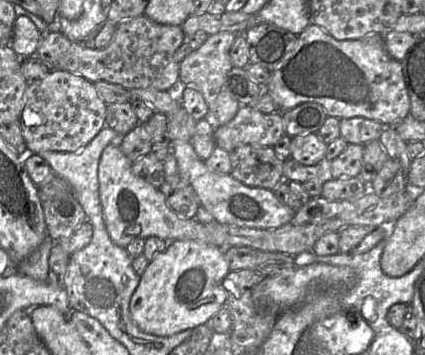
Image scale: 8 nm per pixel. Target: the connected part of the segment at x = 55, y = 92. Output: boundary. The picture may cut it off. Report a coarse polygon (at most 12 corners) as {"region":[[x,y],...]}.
{"region":[[52,70],[29,81],[26,154],[81,150],[106,126],[94,84]]}

